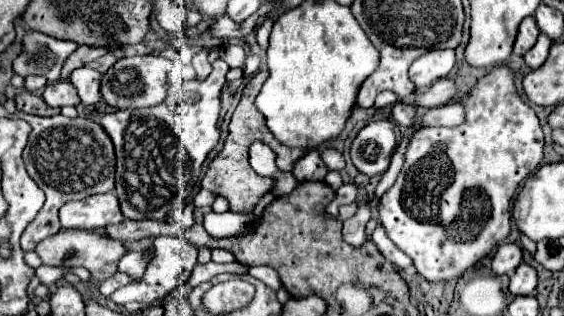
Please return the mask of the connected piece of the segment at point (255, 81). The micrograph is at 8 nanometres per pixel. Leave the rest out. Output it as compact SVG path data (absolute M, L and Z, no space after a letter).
M262 69L262 71L258 71L258 73L252 77L252 81L244 87L242 99L240 99L240 103L238 103L238 107L236 107L236 111L234 111L234 115L232 115L232 121L230 121L230 133L228 133L228 139L226 139L226 145L224 145L224 149L210 161L208 171L206 171L206 175L204 175L202 183L200 183L202 187L208 187L214 195L226 197L232 211L250 211L250 209L258 203L258 199L260 199L264 193L268 193L268 191L272 189L272 183L274 183L272 179L260 177L260 175L254 173L254 169L250 167L250 163L248 163L248 147L250 147L252 141L258 139L258 141L266 143L268 147L272 147L274 153L276 153L276 157L278 157L278 165L280 165L282 171L292 171L296 159L304 155L302 149L290 149L290 147L286 147L286 145L280 145L280 143L272 137L272 133L268 131L266 121L262 119L262 113L256 109L254 99L256 99L256 93L262 89L262 85L264 85L266 79L268 79L268 71Z

